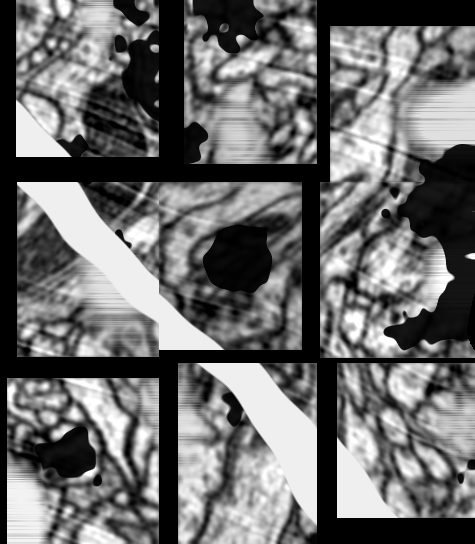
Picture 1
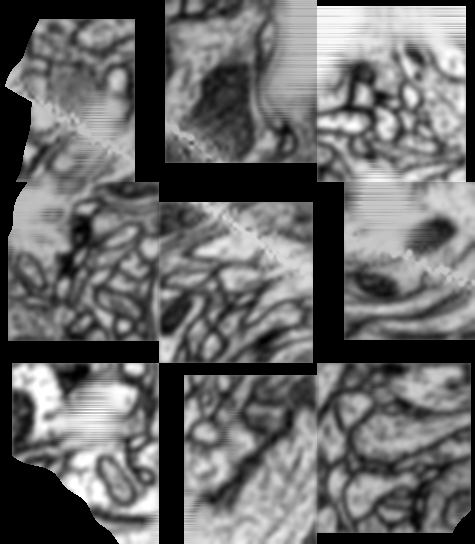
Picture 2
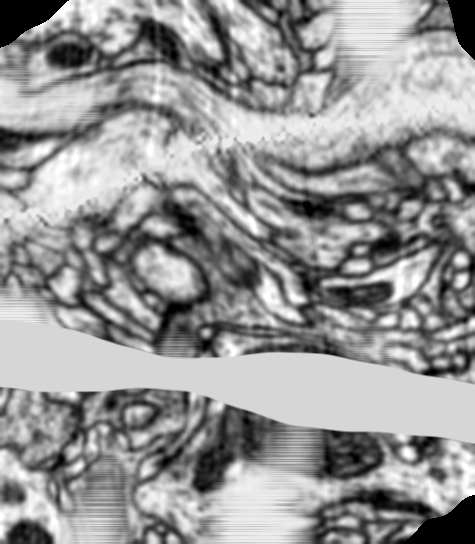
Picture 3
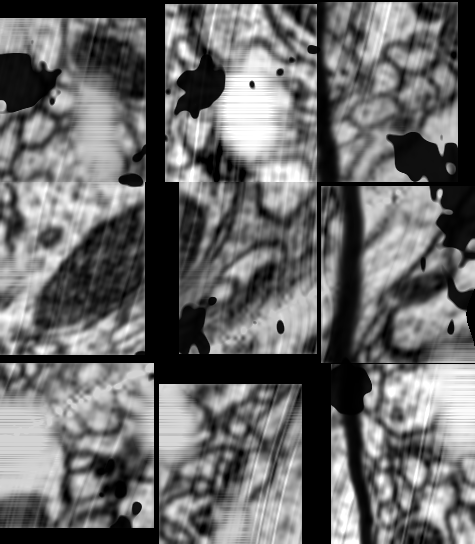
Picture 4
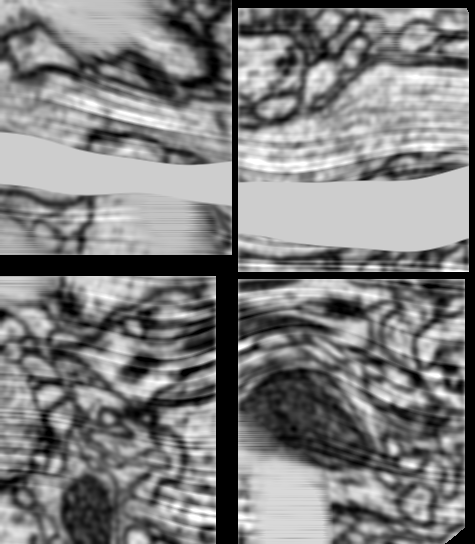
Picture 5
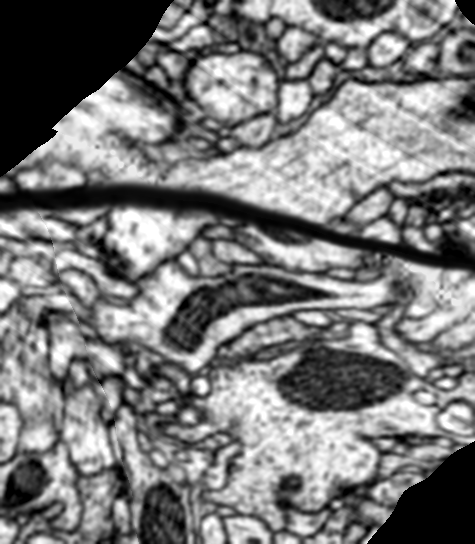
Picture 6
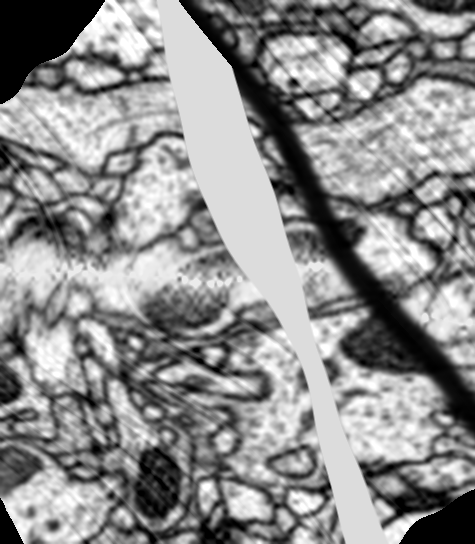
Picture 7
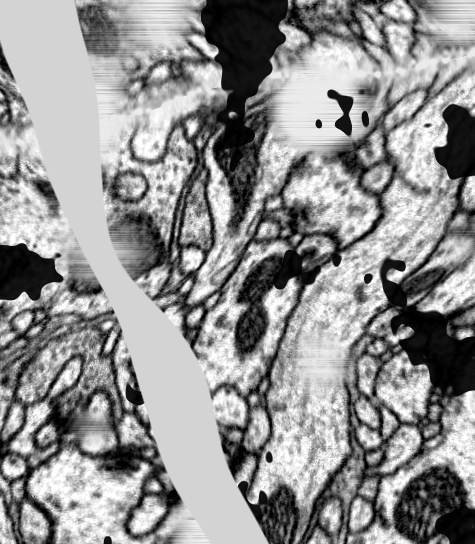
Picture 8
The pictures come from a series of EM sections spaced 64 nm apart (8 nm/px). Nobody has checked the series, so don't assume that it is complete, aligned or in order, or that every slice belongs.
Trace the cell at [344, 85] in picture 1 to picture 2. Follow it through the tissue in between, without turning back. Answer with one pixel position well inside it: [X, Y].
[413, 141]

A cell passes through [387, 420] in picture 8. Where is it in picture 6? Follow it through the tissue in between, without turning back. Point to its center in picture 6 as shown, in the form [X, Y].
[301, 68]

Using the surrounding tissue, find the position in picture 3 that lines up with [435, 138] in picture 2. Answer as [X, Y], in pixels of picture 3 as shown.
[13, 238]

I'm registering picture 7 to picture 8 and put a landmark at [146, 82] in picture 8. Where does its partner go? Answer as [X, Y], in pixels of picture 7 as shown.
[177, 416]

